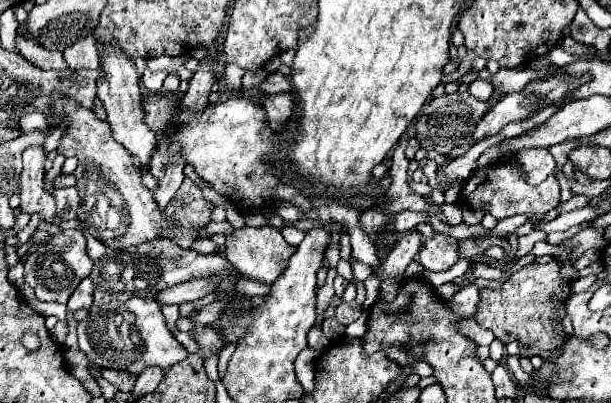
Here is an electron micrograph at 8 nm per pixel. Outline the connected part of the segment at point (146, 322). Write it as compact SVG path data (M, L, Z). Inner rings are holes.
M129 298L125 302L111 300L99 308L93 308L85 320L77 326L79 350L99 368L125 370L139 376L149 366L159 366L167 372L171 366L187 358L187 350L173 338L165 318L161 316L159 304L155 298Z

